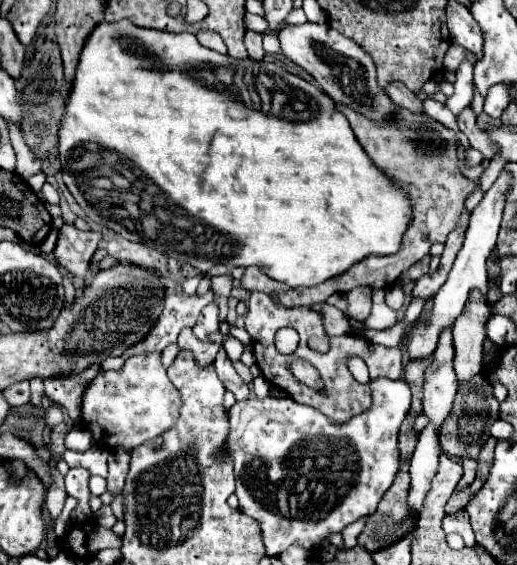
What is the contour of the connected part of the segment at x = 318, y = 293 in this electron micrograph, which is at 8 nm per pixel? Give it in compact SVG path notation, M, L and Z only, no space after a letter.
M337 105L337 109L349 119L351 129L357 137L357 141L363 145L367 155L381 167L381 171L391 177L397 185L401 185L411 195L413 205L413 221L409 229L405 231L401 249L395 255L387 257L367 257L365 261L359 261L349 269L349 273L343 273L341 277L335 277L333 281L325 281L319 287L311 289L289 289L281 285L279 281L273 281L261 273L261 269L245 269L245 275L241 277L241 287L249 293L261 291L265 295L275 295L279 299L281 307L311 307L325 303L333 293L349 293L355 287L371 287L371 289L385 289L393 285L403 271L407 271L411 265L421 261L433 243L445 243L447 235L455 229L463 201L467 195L475 189L475 183L461 175L459 161L457 161L457 135L443 127L439 121L431 119L429 115L415 115L407 109L399 109L397 119L389 127L377 127L369 119L361 117L359 113L353 113L353 109L345 109L345 105Z

